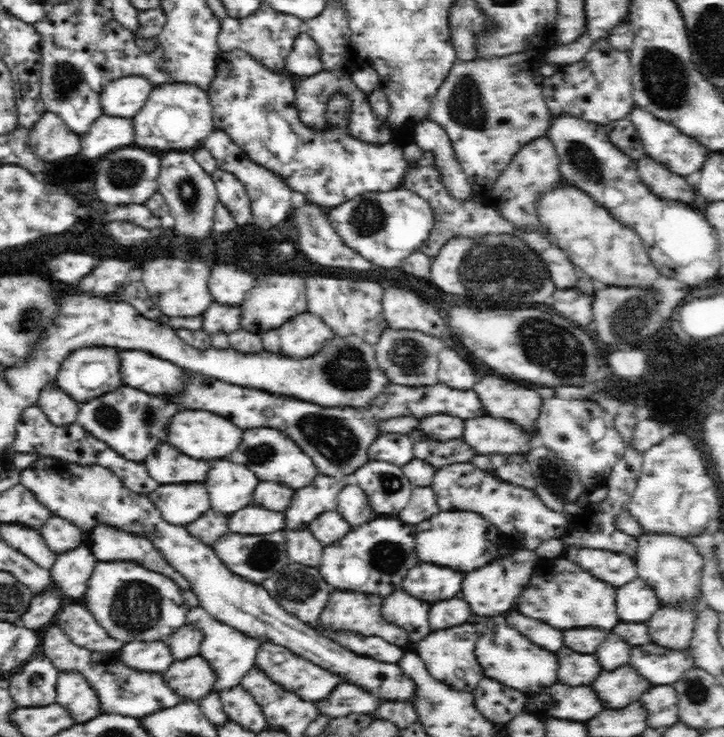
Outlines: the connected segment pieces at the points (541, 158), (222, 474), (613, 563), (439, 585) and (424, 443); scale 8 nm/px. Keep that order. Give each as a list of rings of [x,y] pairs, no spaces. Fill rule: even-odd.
[[[547,135],[540,136],[526,144],[520,151],[512,156],[508,166],[500,172],[500,176],[491,188],[491,193],[482,203],[496,208],[502,216],[524,230],[540,230],[543,226],[536,215],[536,196],[538,192],[544,192],[546,188],[552,188],[560,182],[559,158],[554,144]]]
[[[218,460],[208,472],[206,488],[210,488],[212,508],[224,514],[232,514],[253,502],[258,477],[242,464],[230,460]]]
[[[570,547],[565,548],[563,551],[563,557],[573,560],[576,564],[579,564],[582,568],[588,572],[593,573],[594,576],[600,580],[611,584],[612,586],[622,586],[631,580],[638,577],[637,564],[634,556],[630,556],[625,552],[612,552],[602,549],[584,548],[584,547]]]
[[[424,562],[407,572],[401,588],[410,595],[432,604],[436,600],[454,598],[462,588],[462,580],[464,580],[462,572],[456,572],[448,566]]]
[[[418,430],[410,432],[408,436],[412,438],[412,444],[414,444],[414,458],[434,464],[436,468],[454,464],[454,462],[468,462],[478,455],[477,452],[474,452],[474,448],[470,448],[464,442],[464,438],[438,442],[438,440],[422,436]]]

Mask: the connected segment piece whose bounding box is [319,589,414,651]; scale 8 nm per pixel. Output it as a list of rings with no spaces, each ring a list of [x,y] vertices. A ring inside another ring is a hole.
[[[334,589],[330,594],[329,603],[326,604],[324,612],[320,615],[319,622],[326,629],[342,633],[352,631],[362,636],[379,637],[404,651],[413,649],[414,644],[410,641],[410,633],[404,631],[400,626],[386,621],[382,615],[382,606],[384,606],[384,597],[382,596]]]

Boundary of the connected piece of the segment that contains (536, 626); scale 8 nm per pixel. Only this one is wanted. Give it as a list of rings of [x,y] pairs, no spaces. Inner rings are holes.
[[[508,614],[508,624],[514,624],[516,630],[520,630],[524,636],[528,636],[534,644],[556,652],[558,648],[562,648],[562,640],[564,640],[564,632],[554,628],[546,622],[538,622],[534,618],[522,616],[522,614]]]

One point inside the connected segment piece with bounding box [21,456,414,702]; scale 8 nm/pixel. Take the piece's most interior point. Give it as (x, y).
(86, 495)

